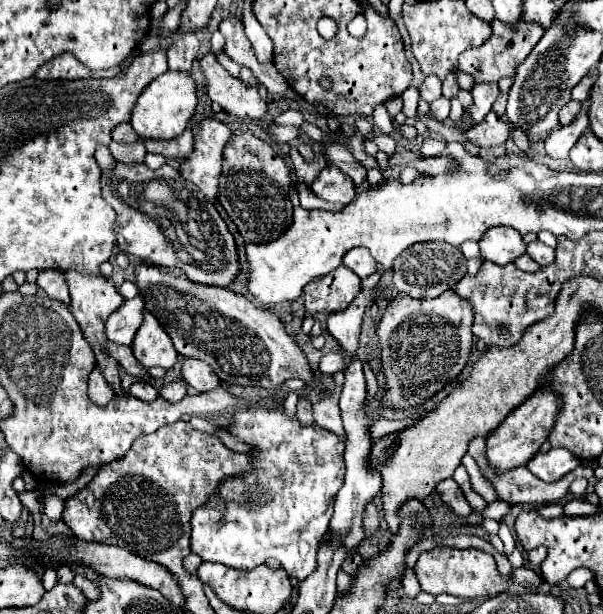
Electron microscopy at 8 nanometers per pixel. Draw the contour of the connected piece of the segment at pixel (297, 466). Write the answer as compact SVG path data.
M274 395L274 401L282 401L278 409L242 409L236 411L226 429L238 439L252 447L252 469L248 473L240 473L236 477L228 477L222 481L218 491L210 495L210 503L202 505L192 515L192 537L190 549L202 557L202 561L222 563L234 569L254 569L268 559L276 559L290 577L306 579L314 573L316 553L322 537L330 529L332 503L342 487L342 477L346 467L342 465L344 443L334 433L318 427L318 425L300 425L296 417L288 417L284 413L284 397Z

